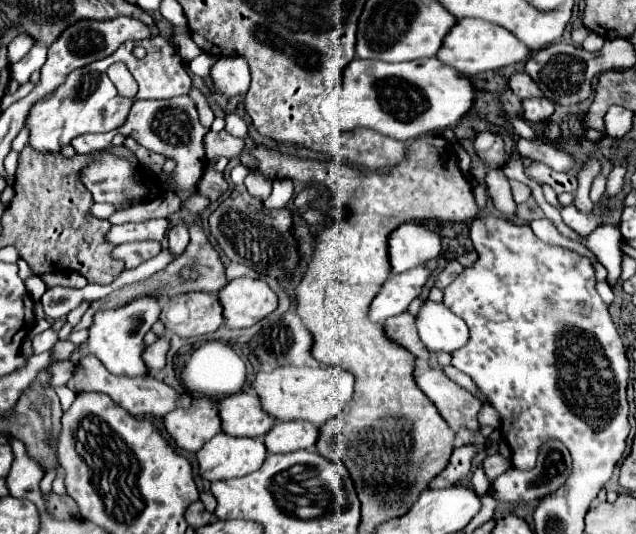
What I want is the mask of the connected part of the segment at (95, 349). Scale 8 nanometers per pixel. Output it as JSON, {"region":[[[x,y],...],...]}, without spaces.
{"region":[[[133,299],[117,309],[101,309],[93,315],[93,325],[89,327],[89,337],[83,344],[75,347],[73,355],[69,357],[71,363],[79,363],[85,355],[95,355],[111,373],[115,375],[145,375],[145,363],[141,359],[143,353],[143,335],[151,329],[151,325],[161,315],[161,301],[159,299]]]}

